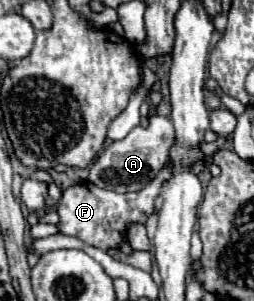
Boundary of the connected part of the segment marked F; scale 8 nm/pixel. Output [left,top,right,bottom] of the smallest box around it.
[57,165,173,251]

